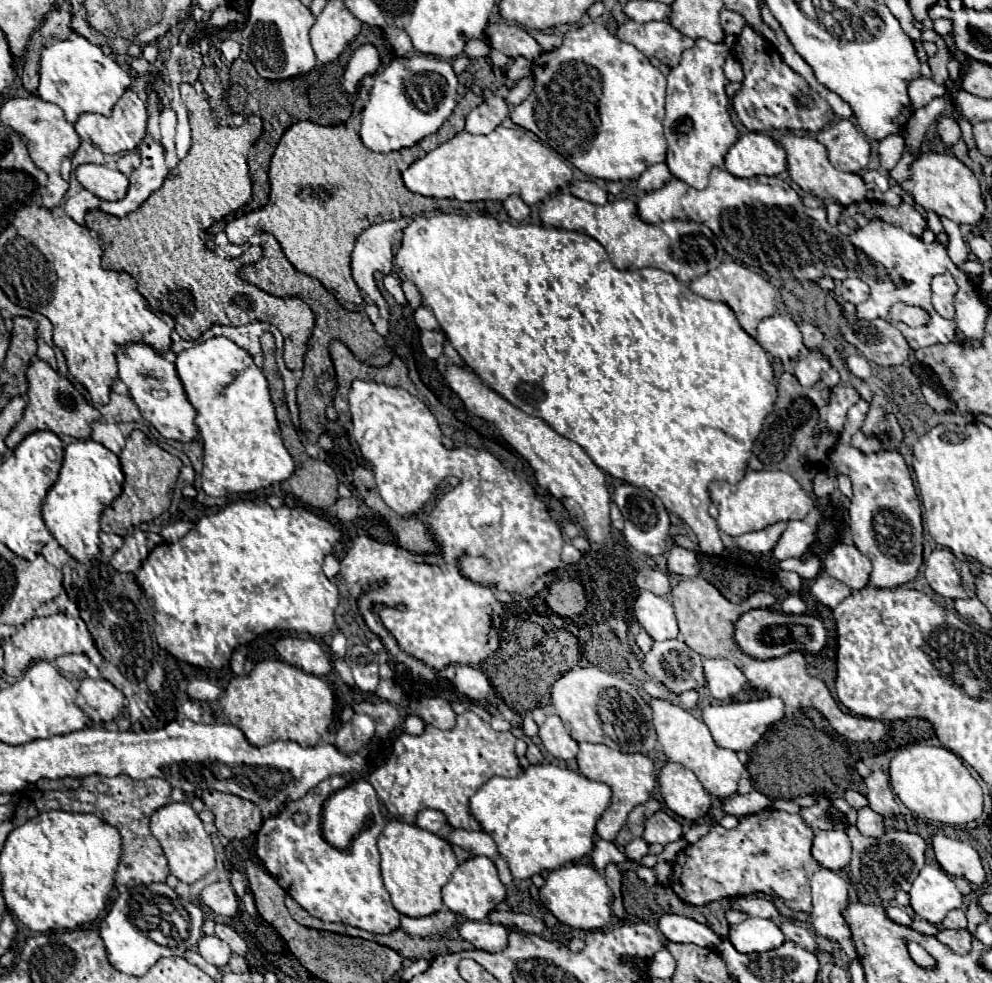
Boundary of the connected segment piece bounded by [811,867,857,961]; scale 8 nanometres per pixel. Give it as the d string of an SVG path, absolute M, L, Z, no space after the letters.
M821 867L811 877L811 893L813 893L811 921L813 921L815 933L827 939L835 939L851 961L857 959L851 931L841 915L841 909L849 903L847 881L839 873Z

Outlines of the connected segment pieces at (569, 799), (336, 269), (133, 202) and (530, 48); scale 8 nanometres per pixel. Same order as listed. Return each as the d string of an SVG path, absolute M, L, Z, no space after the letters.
M539 763L525 769L523 775L505 779L493 777L489 779L471 799L469 799L469 813L481 825L497 845L497 853L509 865L509 871L515 879L529 879L535 873L553 871L563 867L565 863L579 861L581 857L589 855L593 849L593 835L595 825L601 813L607 809L611 799L611 789L605 783L589 781L581 773L571 771L567 767Z
M450 116L442 127L430 136L425 137L418 144L410 148L403 148L390 153L375 153L363 145L359 139L359 133L353 127L347 127L346 123L337 126L323 126L311 121L297 121L293 123L281 137L269 165L269 181L271 181L271 193L269 203L249 214L233 219L227 223L225 233L231 243L243 245L249 237L261 232L268 232L279 241L285 257L291 261L291 265L315 279L319 279L329 293L335 295L335 299L345 309L359 309L363 303L363 297L351 277L351 251L355 245L355 237L365 231L373 223L389 221L389 219L401 219L401 217L413 217L417 213L435 211L437 205L431 197L417 197L417 193L409 193L401 181L402 172L417 159L423 158L429 151L440 144L453 138L465 126L465 118Z
M143 141L139 147L141 155L141 165L129 175L129 189L127 195L119 201L101 201L99 209L115 215L115 217L125 217L127 213L135 211L155 189L161 187L161 183L167 177L167 167L165 167L165 151L159 143L155 141Z
M511 23L489 25L485 29L485 37L487 37L487 43L493 49L505 53L511 59L525 57L525 59L533 61L543 51L543 47L523 27L517 27L517 25L511 25Z

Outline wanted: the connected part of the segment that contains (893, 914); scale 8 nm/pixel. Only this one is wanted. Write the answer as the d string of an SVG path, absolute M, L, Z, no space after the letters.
M887 907L887 915L895 923L899 923L899 925L911 925L911 917L903 909L899 909L899 907Z

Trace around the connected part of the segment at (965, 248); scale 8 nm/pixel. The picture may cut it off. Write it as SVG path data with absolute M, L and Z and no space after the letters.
M941 216L940 220L945 232L949 235L947 252L950 259L956 265L967 261L967 255L970 252L968 244L963 240L959 226L953 221Z

